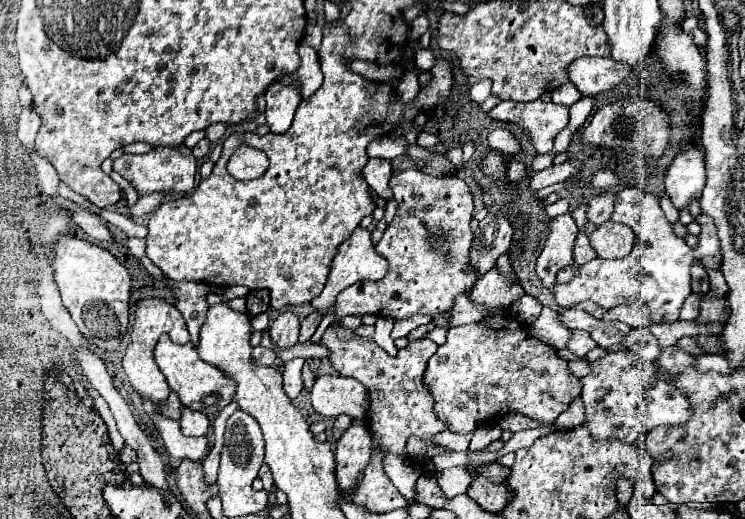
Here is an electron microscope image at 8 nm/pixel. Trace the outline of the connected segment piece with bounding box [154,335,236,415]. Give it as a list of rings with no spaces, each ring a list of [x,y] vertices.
[[[162,335],[154,349],[154,359],[164,373],[170,389],[178,393],[184,407],[202,411],[206,415],[218,415],[232,401],[232,393],[236,393],[236,383],[230,377],[224,377],[224,373],[220,373],[220,369],[214,365],[202,361],[198,349],[192,343],[176,345],[168,339],[168,335]]]

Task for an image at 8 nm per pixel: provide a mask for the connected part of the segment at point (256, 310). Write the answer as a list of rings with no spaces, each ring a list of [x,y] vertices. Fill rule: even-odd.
[[[252,289],[246,297],[248,303],[248,315],[260,315],[270,307],[270,293],[268,289]]]

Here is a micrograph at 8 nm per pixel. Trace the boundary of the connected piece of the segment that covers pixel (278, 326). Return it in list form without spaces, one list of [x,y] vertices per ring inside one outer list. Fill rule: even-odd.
[[[282,311],[274,323],[270,325],[270,337],[280,345],[280,347],[290,347],[298,341],[298,329],[300,329],[300,319],[294,311]]]

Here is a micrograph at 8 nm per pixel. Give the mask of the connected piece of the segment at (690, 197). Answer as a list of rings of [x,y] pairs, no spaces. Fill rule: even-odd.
[[[688,145],[680,155],[674,157],[670,169],[666,171],[666,193],[678,211],[688,209],[688,205],[700,197],[706,183],[704,153],[698,145]]]

